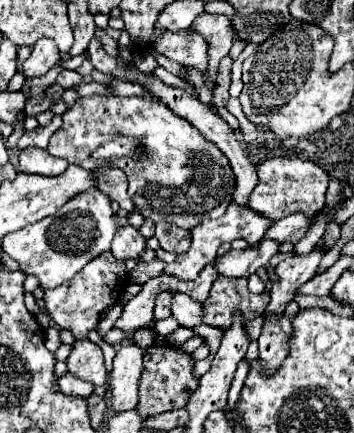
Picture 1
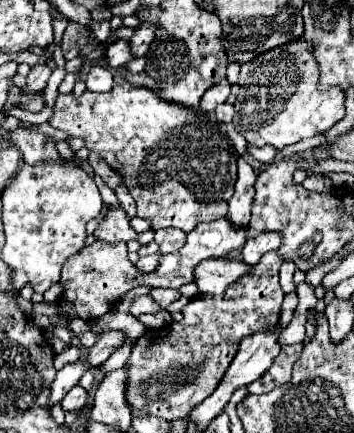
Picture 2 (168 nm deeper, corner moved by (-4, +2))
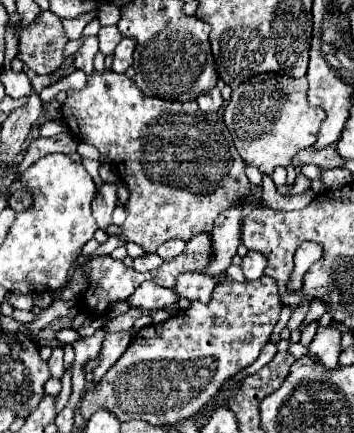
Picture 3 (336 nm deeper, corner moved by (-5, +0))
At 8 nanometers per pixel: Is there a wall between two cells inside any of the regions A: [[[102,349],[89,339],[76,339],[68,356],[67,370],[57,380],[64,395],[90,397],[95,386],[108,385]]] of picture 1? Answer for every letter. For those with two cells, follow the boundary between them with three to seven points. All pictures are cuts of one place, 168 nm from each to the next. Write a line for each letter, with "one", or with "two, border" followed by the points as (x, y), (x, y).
A: two, border (66, 370), (80, 378), (89, 380), (94, 386)

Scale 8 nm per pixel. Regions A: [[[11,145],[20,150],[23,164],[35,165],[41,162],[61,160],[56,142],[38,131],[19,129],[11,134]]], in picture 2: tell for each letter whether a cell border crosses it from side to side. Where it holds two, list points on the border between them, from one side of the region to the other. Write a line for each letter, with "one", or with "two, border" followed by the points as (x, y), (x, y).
A: one

